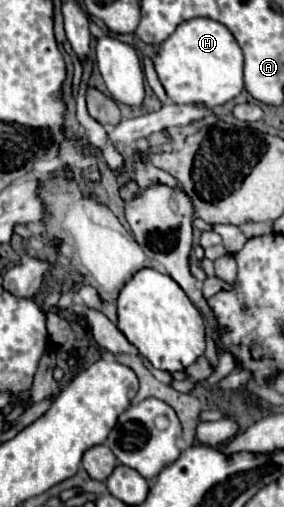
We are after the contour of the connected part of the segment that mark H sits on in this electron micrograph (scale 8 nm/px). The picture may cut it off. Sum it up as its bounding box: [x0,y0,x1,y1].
[155,19,243,105]

